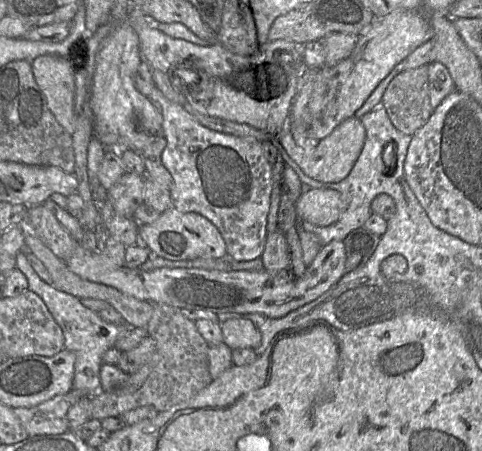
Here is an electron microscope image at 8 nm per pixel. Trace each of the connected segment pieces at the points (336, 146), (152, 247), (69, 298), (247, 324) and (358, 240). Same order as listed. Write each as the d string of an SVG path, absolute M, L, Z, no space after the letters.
M353 116L340 123L312 151L305 151L299 146L295 132L290 125L288 128L281 130L278 137L280 137L280 142L285 150L291 154L307 176L320 182L338 183L347 177L357 161L366 140L366 130L361 120Z
M170 207L151 224L139 225L139 242L147 247L152 255L169 260L193 260L196 258L220 258L227 255L225 241L217 227L206 217L197 212L181 212Z
M26 250L16 255L16 268L25 275L28 281L28 289L42 299L52 317L60 326L64 336L64 348L75 355L73 390L85 392L88 397L92 393L99 392L103 354L114 347L118 337L131 327L126 323L116 325L105 322L97 313L85 307L79 298L45 283L30 265Z
M230 318L221 326L223 342L231 349L255 349L261 343L261 332L256 324L249 319Z
M365 227L350 232L344 240L346 273L362 268L375 252L380 239L381 236L374 234Z

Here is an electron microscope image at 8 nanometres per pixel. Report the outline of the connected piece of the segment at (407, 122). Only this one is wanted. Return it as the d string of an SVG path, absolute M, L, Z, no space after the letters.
M428 66L396 75L383 95L382 105L392 124L413 136L434 112L430 104Z

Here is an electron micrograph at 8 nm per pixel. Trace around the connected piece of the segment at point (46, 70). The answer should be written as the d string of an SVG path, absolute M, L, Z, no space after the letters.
M42 55L32 61L34 78L45 96L48 108L58 123L72 135L76 125L74 113L75 64L57 55Z

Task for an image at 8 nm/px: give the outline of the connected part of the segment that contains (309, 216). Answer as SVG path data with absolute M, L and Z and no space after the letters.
M310 188L300 195L297 212L303 221L326 227L336 223L348 205L348 194L333 189Z

